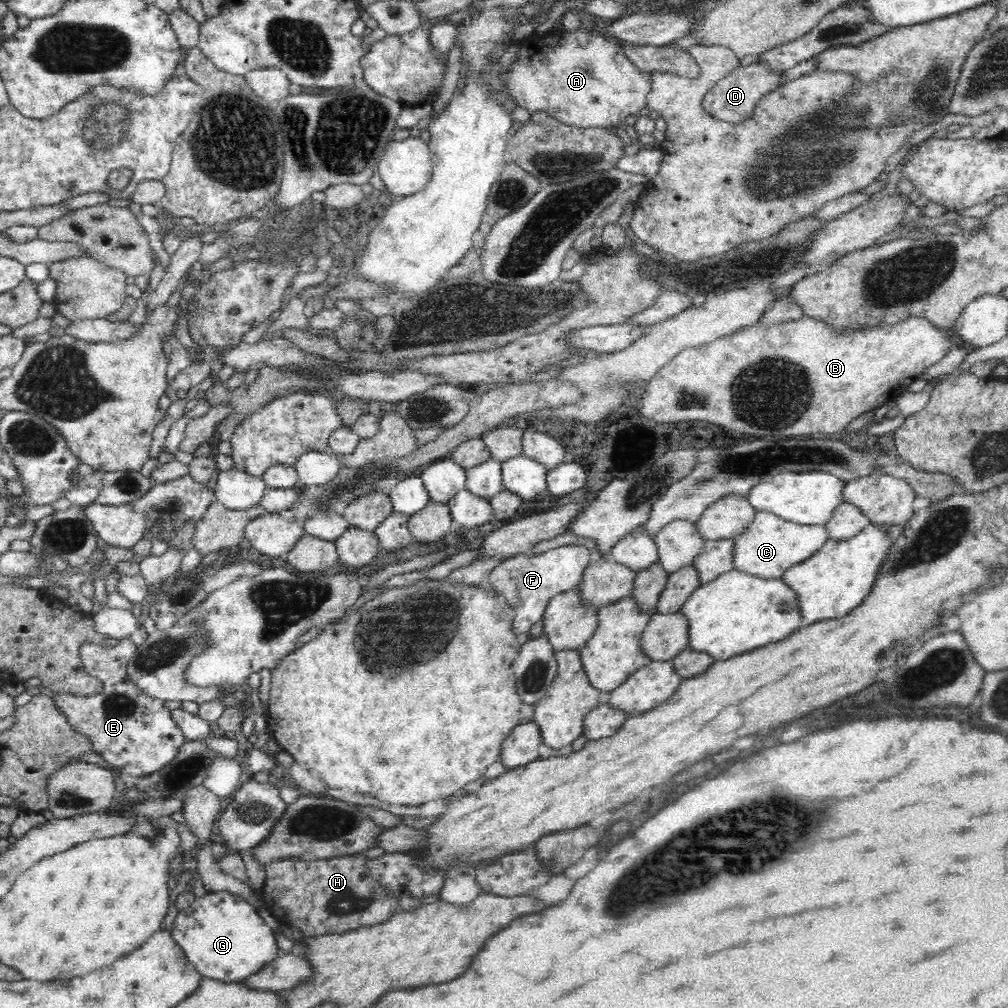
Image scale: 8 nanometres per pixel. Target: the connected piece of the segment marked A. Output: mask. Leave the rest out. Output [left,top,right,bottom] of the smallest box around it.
[502,29,655,129]

